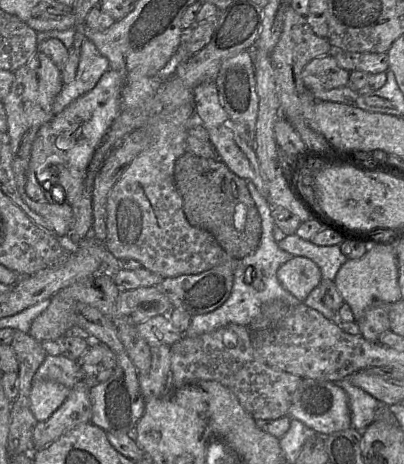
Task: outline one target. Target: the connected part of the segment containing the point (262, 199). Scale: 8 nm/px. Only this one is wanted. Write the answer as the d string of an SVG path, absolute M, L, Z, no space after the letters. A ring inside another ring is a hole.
M247 181L248 190L257 206L261 218L260 245L251 254L241 258L232 258L233 285L228 299L216 310L192 316L191 322L184 336L195 337L204 333L212 332L229 324L248 326L259 314L266 302L299 304L299 301L290 292L285 290L277 278L277 271L281 265L290 260L293 255L278 246L274 239L274 220L271 214L272 206L265 196L263 196L252 181ZM248 268L253 268L254 273L250 277Z

